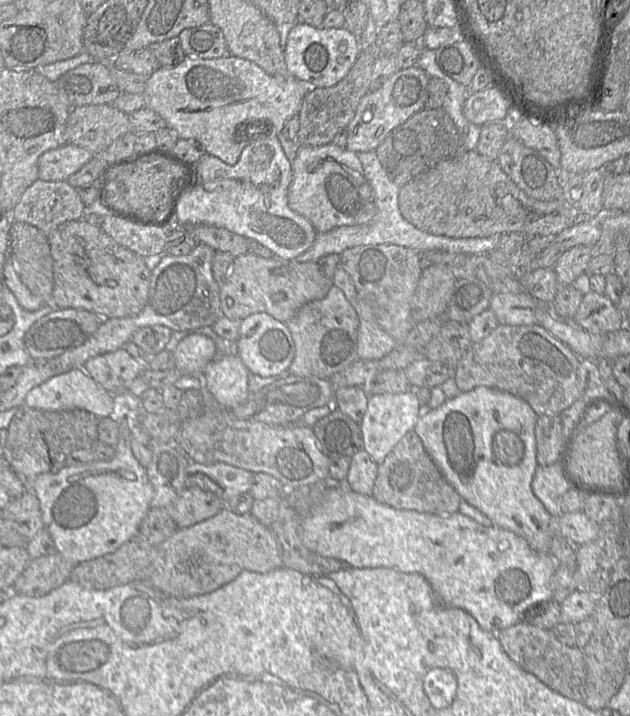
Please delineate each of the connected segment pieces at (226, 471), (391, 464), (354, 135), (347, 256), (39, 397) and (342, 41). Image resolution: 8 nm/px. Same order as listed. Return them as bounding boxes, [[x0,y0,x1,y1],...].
[[189,462,253,506],[371,430,461,514],[346,66,429,153],[332,244,423,344],[24,368,118,418],[284,22,360,88]]

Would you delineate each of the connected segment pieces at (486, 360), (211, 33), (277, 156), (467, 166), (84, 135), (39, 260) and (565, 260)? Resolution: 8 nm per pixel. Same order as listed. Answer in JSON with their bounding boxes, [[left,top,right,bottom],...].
[[453,324,581,416],[178,23,228,59],[175,129,316,260],[399,150,578,238],[66,104,132,155],[3,222,53,311],[554,245,593,286]]

